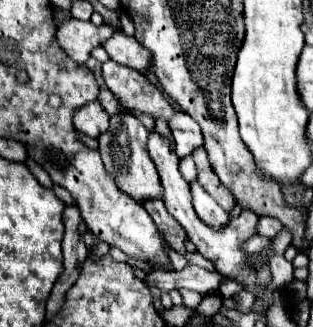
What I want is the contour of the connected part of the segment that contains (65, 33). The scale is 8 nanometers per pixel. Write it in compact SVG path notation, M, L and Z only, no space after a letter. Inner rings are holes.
M66 18L64 26L58 26L56 36L58 36L60 46L70 56L74 56L76 62L86 64L90 50L100 46L102 40L110 38L110 32L114 32L114 28L110 28L108 24L94 26L92 22L80 22L74 18Z

